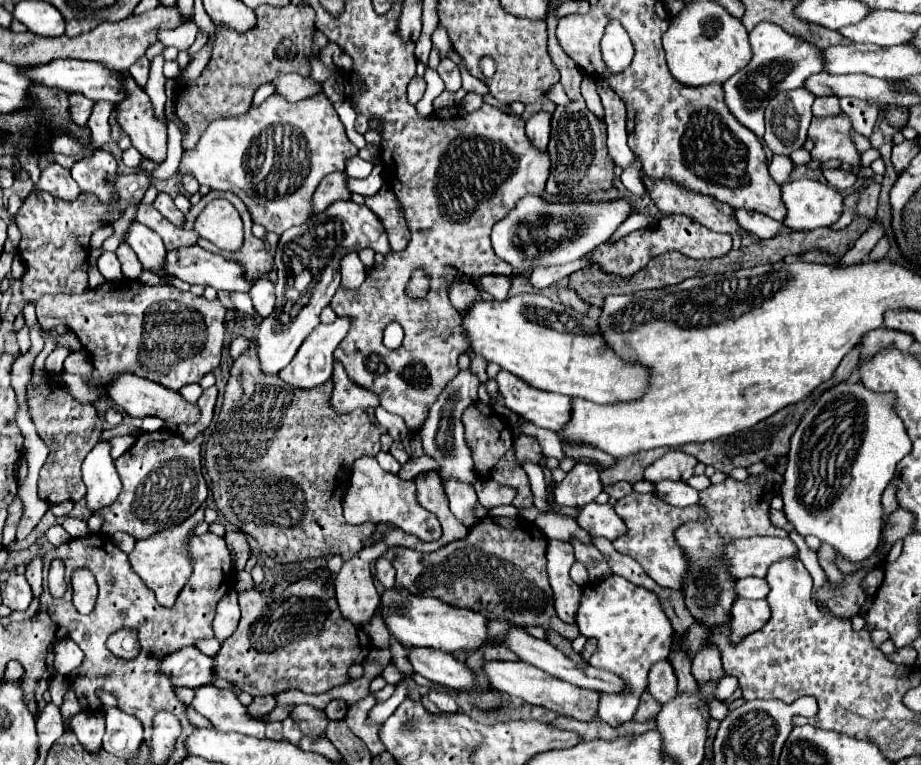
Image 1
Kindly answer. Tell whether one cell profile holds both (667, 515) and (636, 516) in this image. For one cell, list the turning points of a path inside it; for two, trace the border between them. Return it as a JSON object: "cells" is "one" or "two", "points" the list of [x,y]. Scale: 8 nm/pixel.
{"cells":"one","points":[[652,519]]}

